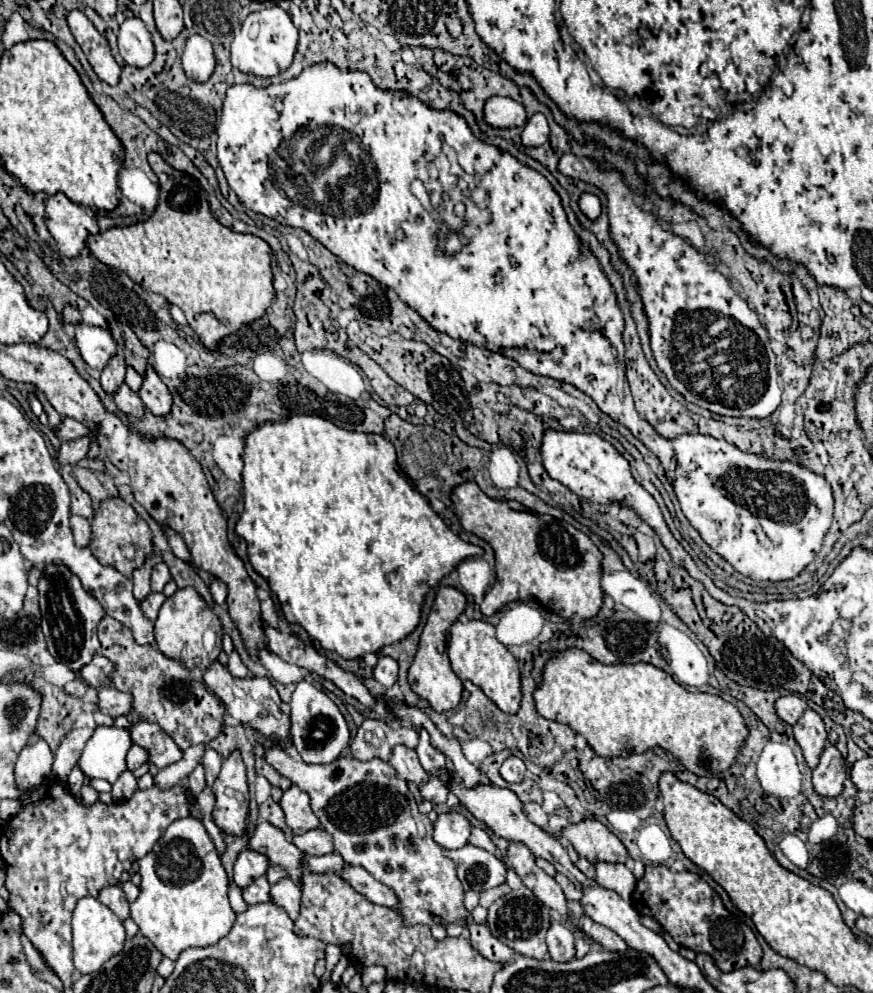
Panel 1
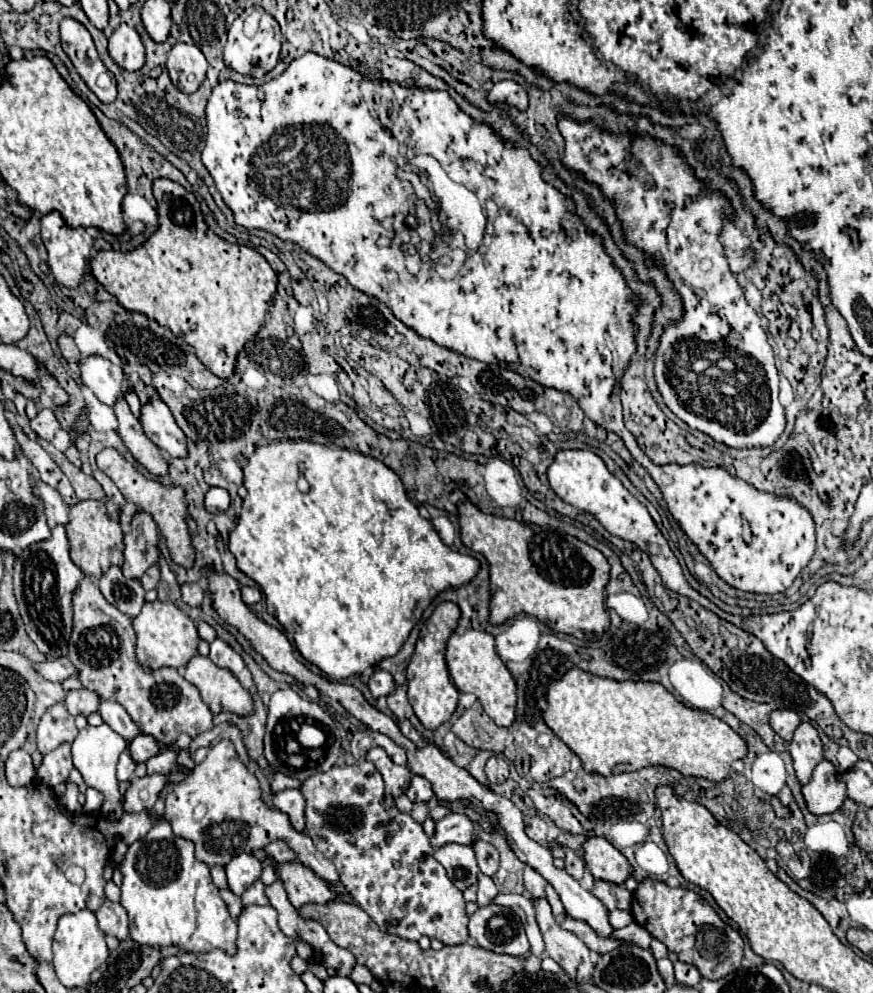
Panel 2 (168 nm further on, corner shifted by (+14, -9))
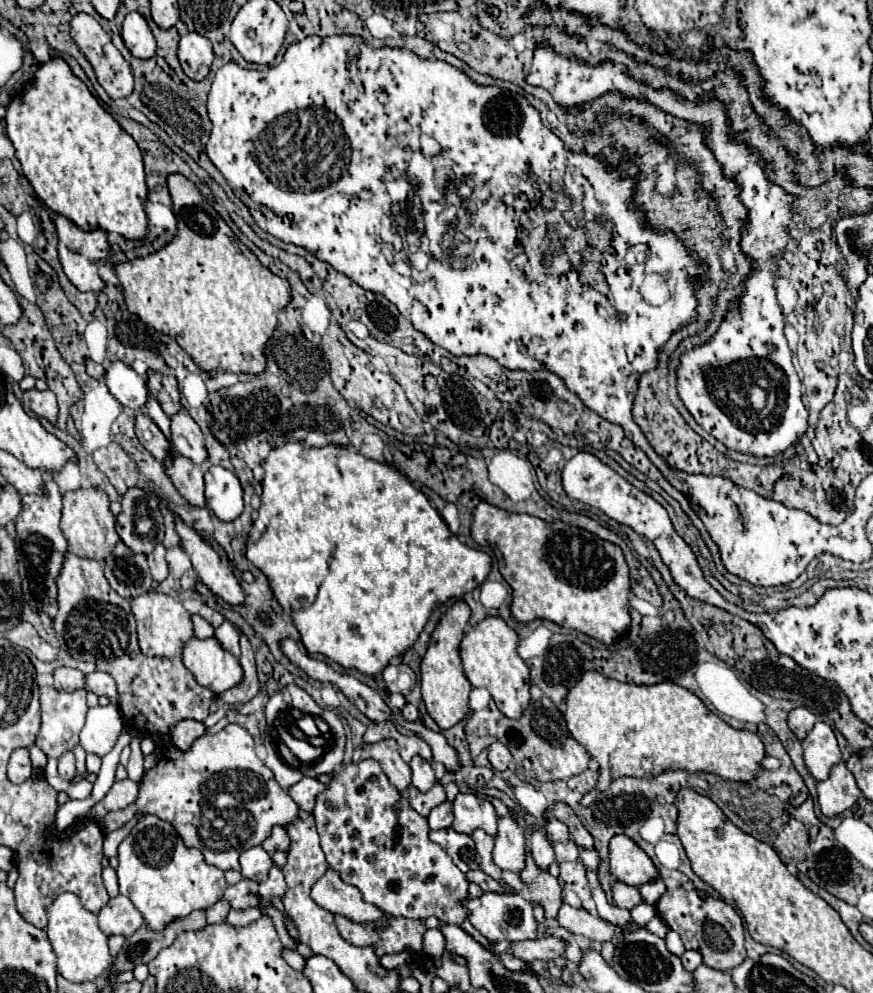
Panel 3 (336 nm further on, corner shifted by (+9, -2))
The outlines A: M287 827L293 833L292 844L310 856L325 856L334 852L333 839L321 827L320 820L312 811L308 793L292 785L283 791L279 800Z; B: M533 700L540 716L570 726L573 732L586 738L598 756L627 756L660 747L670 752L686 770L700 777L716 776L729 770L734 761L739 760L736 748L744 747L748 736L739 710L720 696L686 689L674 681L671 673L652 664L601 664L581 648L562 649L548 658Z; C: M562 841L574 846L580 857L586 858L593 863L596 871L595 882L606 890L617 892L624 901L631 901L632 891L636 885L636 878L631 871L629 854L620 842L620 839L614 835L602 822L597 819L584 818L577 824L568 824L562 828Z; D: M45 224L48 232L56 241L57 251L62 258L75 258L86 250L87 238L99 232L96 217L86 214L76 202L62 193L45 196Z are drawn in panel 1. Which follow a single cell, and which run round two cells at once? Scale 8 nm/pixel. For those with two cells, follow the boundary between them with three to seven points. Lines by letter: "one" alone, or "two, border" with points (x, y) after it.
A: two, border (320, 827), (318, 826), (293, 835)
B: one
C: two, border (593, 863), (595, 861), (627, 863)
D: one

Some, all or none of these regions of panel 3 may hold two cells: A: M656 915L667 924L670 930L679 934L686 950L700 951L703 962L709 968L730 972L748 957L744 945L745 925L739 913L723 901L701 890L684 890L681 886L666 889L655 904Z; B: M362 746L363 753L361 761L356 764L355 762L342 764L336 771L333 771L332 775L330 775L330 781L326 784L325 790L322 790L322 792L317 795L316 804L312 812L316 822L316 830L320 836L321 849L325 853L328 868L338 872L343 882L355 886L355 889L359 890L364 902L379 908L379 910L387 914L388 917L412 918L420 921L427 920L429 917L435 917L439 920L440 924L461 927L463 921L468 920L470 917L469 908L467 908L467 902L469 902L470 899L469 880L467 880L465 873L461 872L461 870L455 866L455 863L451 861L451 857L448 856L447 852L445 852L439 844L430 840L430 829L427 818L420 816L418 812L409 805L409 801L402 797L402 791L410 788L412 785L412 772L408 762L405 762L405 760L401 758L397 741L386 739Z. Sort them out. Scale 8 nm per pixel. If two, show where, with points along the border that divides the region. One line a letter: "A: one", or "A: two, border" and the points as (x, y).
A: one
B: two, border (361, 758), (372, 757), (380, 765), (387, 780), (401, 793)

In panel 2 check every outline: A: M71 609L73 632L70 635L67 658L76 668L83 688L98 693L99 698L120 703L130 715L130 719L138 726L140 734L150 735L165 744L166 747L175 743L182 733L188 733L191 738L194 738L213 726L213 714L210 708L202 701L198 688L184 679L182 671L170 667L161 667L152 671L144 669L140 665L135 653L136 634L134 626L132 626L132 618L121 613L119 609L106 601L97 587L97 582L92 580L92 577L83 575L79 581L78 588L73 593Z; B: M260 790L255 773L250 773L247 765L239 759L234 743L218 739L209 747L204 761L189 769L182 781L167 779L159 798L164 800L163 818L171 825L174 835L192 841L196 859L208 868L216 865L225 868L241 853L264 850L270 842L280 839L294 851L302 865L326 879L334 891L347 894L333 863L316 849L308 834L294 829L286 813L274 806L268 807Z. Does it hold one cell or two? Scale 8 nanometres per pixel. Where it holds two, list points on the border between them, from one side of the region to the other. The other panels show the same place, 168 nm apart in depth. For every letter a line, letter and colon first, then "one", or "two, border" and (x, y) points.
A: one
B: one

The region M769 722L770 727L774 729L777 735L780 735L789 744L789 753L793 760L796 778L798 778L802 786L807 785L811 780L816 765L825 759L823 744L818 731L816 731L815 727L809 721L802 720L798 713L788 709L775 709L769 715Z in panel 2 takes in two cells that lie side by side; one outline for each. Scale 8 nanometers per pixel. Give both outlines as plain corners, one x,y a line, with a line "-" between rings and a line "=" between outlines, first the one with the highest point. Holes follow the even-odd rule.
775,709
769,715
770,727
787,743
792,742
794,732
802,721
798,713
788,709
=
803,720
788,744
796,778
802,786
807,785
816,765
825,759
818,731
809,721

